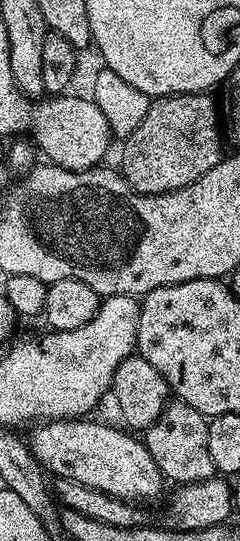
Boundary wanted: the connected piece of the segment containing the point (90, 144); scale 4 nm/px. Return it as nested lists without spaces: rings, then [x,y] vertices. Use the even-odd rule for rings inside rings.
[[[66,92],[36,103],[37,123],[33,126],[33,134],[37,137],[35,146],[40,153],[42,150],[49,157],[46,159],[54,166],[68,170],[90,170],[104,159],[101,157],[109,150],[109,125],[101,109],[93,103],[92,97],[72,98],[71,95]]]

